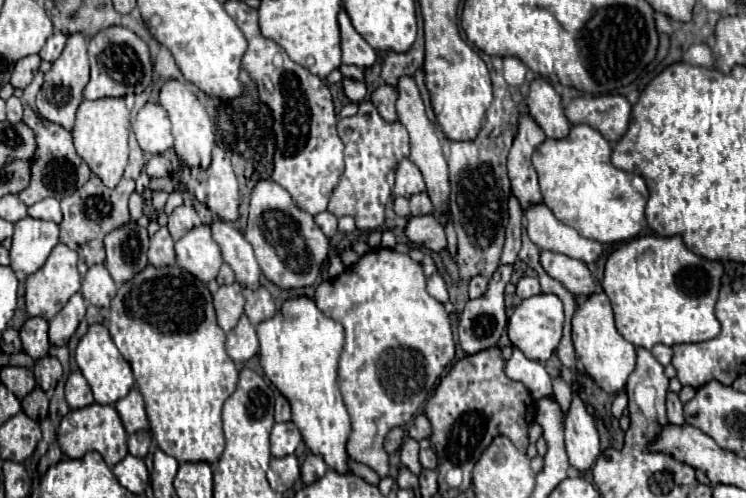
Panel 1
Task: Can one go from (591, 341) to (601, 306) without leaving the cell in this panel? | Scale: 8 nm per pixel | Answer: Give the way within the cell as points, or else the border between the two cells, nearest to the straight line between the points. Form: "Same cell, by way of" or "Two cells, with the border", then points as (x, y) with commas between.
Same cell, by way of (592, 324)

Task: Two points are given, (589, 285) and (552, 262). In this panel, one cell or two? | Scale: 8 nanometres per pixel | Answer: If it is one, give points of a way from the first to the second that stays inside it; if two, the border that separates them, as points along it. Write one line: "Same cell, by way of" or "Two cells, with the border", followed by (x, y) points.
Same cell, by way of (571, 281)

